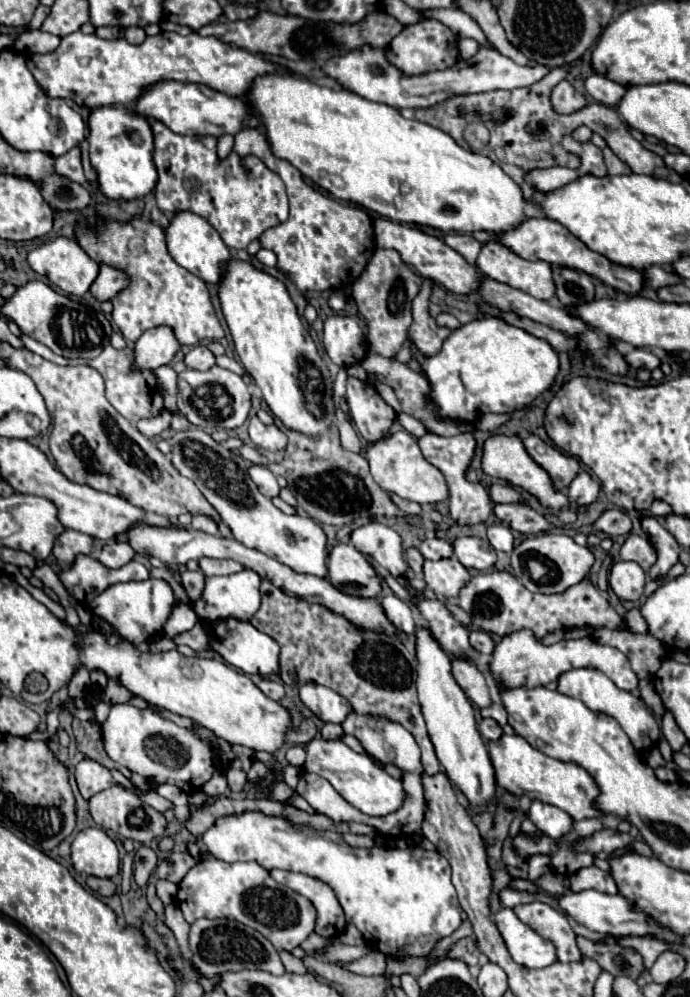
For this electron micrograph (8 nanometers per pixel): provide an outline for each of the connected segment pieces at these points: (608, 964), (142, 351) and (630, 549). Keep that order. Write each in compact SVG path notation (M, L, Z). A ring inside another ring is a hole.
M580 936L576 940L582 954L596 960L600 968L610 972L612 976L628 976L636 980L640 974L646 972L642 956L634 948L626 948L620 944L596 944Z
M156 326L152 330L146 330L136 340L134 344L136 366L138 368L158 368L162 364L168 364L178 350L180 350L180 342L176 342L172 328Z
M630 534L626 538L626 542L620 548L620 558L622 560L632 560L638 562L642 566L644 572L650 570L650 566L656 562L656 550L652 548L652 544L648 542L648 538Z

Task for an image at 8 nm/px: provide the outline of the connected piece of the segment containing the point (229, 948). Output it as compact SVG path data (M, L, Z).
M208 918L196 920L190 930L190 948L194 952L194 964L206 976L216 976L222 972L236 972L244 968L264 970L274 976L282 976L286 972L272 942L268 942L258 930L252 930L250 926L244 926L240 922L208 920Z

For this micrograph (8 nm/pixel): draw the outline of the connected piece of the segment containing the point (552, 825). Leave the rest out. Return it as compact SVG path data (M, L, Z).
M534 800L528 810L528 816L540 832L544 832L552 838L562 838L568 832L572 832L572 824L574 824L572 816L556 806L542 804L542 802Z

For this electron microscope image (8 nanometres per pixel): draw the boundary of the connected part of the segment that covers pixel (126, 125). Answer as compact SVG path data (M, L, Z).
M98 106L88 118L88 152L94 170L98 172L100 190L112 200L134 200L154 190L158 174L152 162L152 128L148 118L130 108Z

